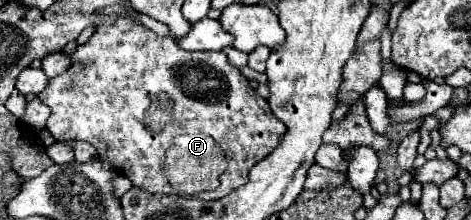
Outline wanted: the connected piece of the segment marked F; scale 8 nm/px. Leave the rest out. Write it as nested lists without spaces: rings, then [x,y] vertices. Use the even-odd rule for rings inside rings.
[[[127,19],[117,21],[117,25],[113,25],[113,27],[97,27],[97,31],[91,35],[91,39],[85,45],[77,45],[77,49],[69,55],[69,59],[71,59],[71,65],[67,67],[67,71],[63,71],[55,79],[49,79],[47,87],[37,95],[51,109],[51,117],[47,119],[47,129],[51,131],[55,141],[87,141],[87,143],[91,143],[97,149],[97,159],[109,161],[119,175],[125,175],[135,187],[139,187],[147,193],[175,193],[181,197],[199,197],[205,201],[221,199],[221,197],[229,195],[231,191],[235,191],[237,187],[247,183],[247,175],[249,175],[251,167],[257,165],[261,159],[265,159],[277,147],[277,143],[283,139],[283,135],[287,131],[285,123],[279,121],[275,117],[275,113],[271,111],[267,99],[259,97],[259,93],[249,87],[243,73],[227,61],[225,53],[185,51],[175,43],[173,37],[157,37],[147,27],[131,25]],[[153,93],[169,93],[169,97],[173,97],[173,121],[165,127],[167,133],[157,133],[157,137],[153,137],[153,133],[149,133],[149,129],[145,129],[145,125],[141,125],[141,113],[145,113],[145,105],[149,105],[149,97]]]

